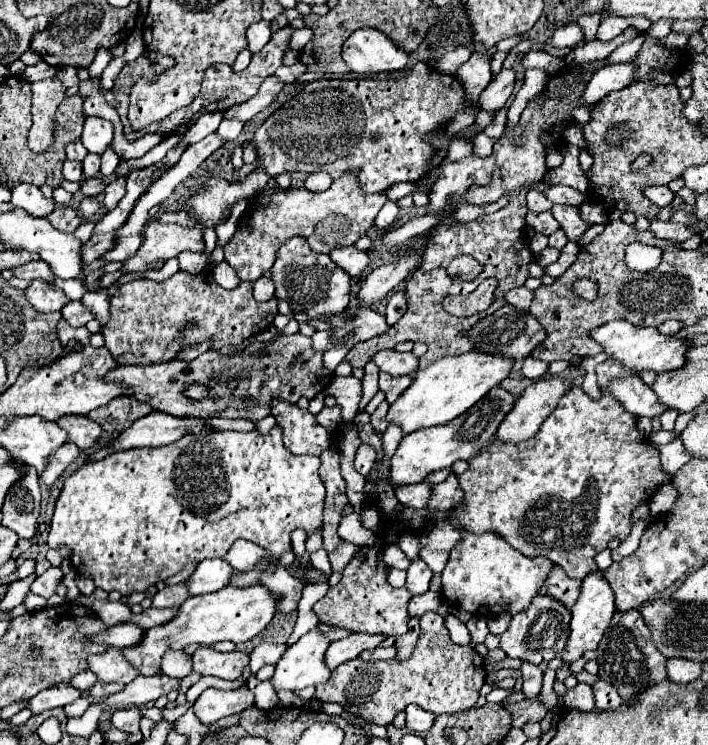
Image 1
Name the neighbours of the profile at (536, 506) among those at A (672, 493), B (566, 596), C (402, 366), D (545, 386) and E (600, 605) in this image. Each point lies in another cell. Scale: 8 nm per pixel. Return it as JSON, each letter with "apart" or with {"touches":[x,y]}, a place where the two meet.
{"A":{"touches":[659,488]},"B":{"touches":[567,573]},"C":"apart","D":{"touches":[538,428]},"E":{"touches":[589,573]}}

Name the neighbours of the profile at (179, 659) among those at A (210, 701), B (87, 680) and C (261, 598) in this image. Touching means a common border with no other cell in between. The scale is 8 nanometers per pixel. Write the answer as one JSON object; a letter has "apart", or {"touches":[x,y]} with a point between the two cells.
{"A":"apart","B":"apart","C":{"touches":[167,652]}}

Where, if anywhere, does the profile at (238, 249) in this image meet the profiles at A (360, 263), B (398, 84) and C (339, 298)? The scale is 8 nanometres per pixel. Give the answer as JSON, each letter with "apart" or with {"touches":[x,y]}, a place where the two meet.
{"A":{"touches":[341,247]},"B":{"touches":[358,183]},"C":{"touches":[304,239]}}

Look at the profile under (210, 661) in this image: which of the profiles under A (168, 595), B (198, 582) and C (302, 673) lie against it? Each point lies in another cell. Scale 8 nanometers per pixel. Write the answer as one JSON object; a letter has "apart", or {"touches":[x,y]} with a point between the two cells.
{"A":"apart","B":"apart","C":"apart"}

